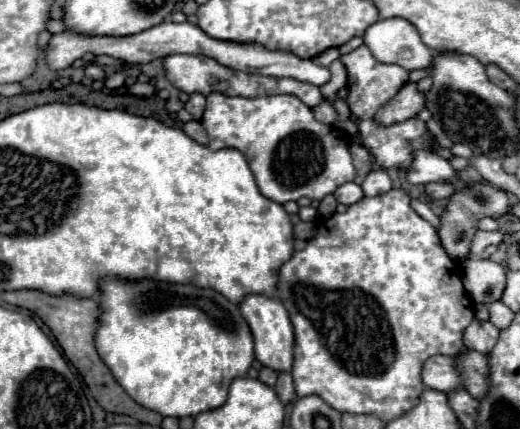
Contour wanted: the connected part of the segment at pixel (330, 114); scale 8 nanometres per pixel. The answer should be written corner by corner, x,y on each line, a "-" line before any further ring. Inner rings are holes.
324,99
320,105
316,105
316,107
312,109
312,113
314,113
314,117
316,117
318,121
328,123
328,125
334,125
338,119
338,113
336,113
334,105
332,105
328,99

